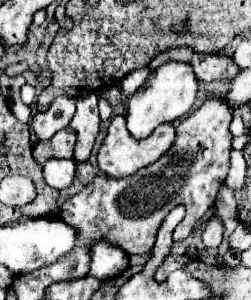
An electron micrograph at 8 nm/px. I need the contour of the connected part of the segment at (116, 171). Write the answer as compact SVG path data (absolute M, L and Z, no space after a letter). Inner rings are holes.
M117 115L111 119L109 127L107 127L107 137L103 139L99 153L97 153L97 163L101 167L101 171L105 171L109 177L129 177L133 173L137 173L141 167L147 167L151 163L155 163L159 157L165 155L165 151L173 145L175 141L175 127L171 123L165 123L163 127L157 127L157 131L153 131L153 135L149 139L143 141L135 141L125 127L125 117Z

